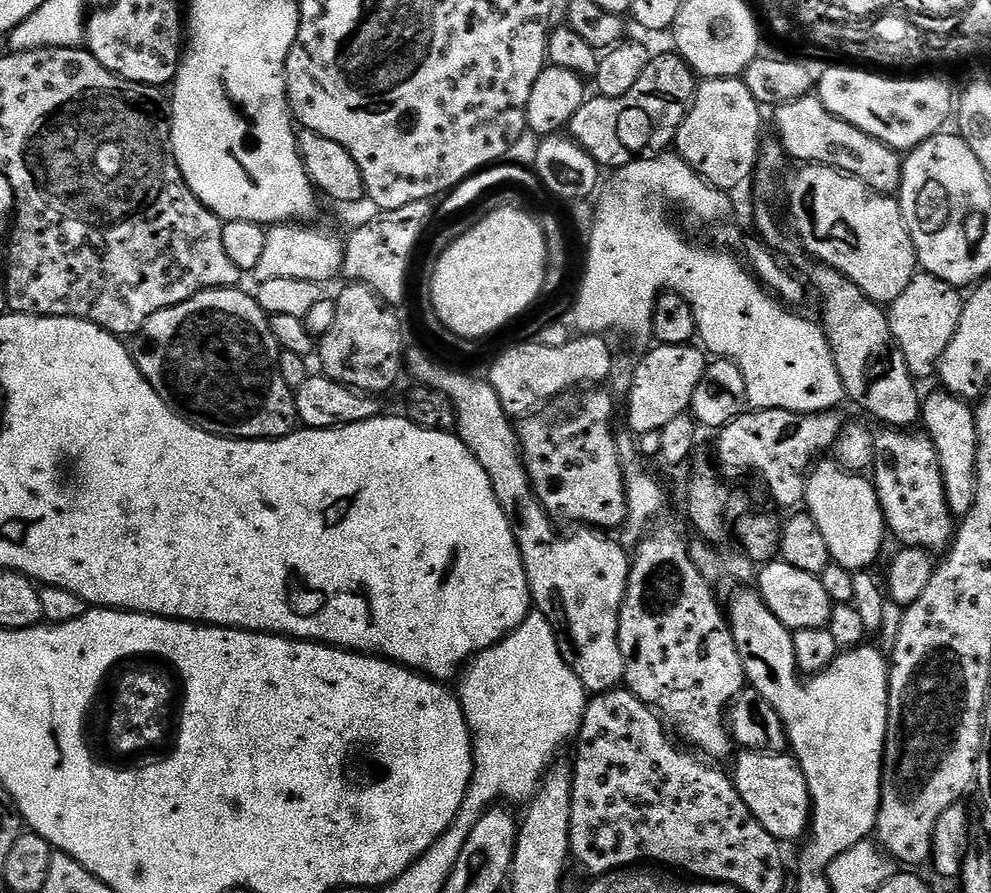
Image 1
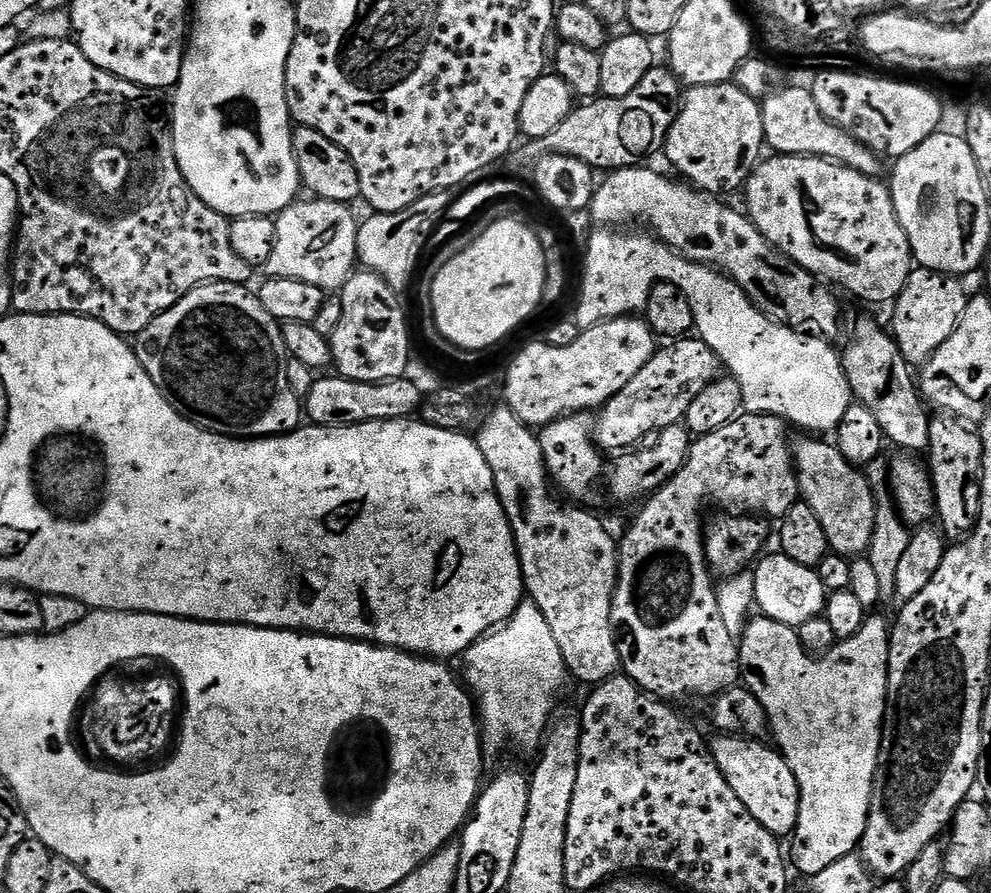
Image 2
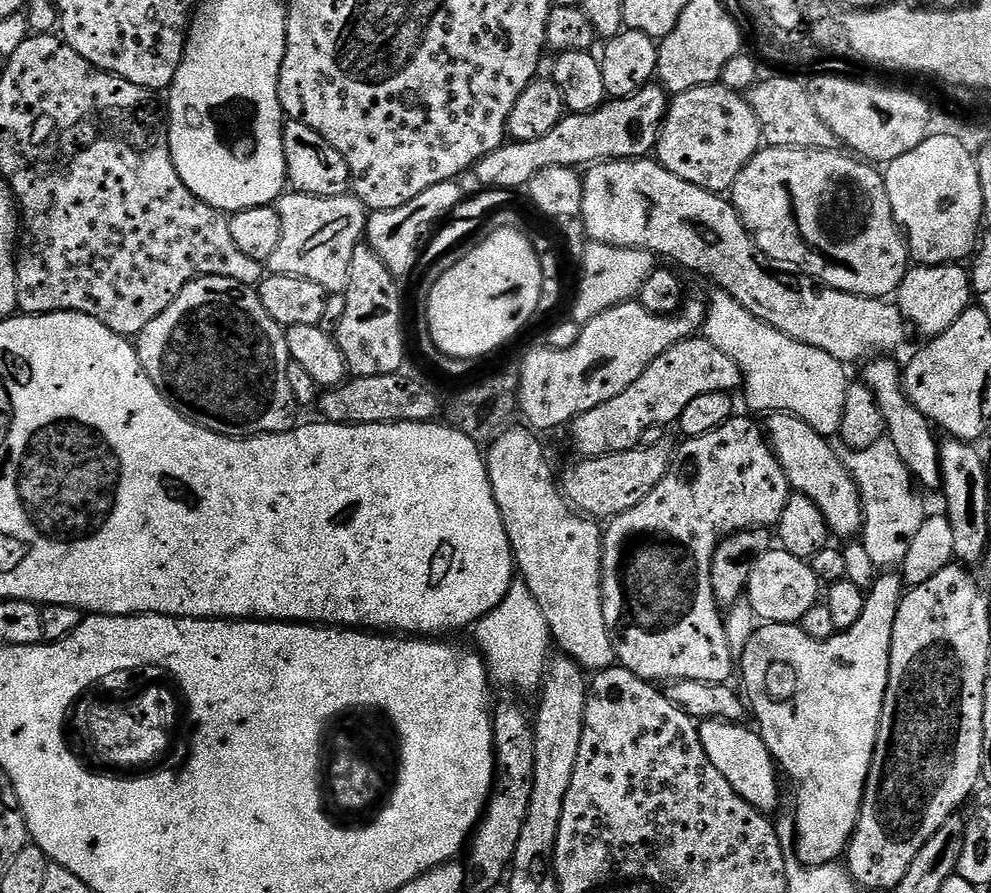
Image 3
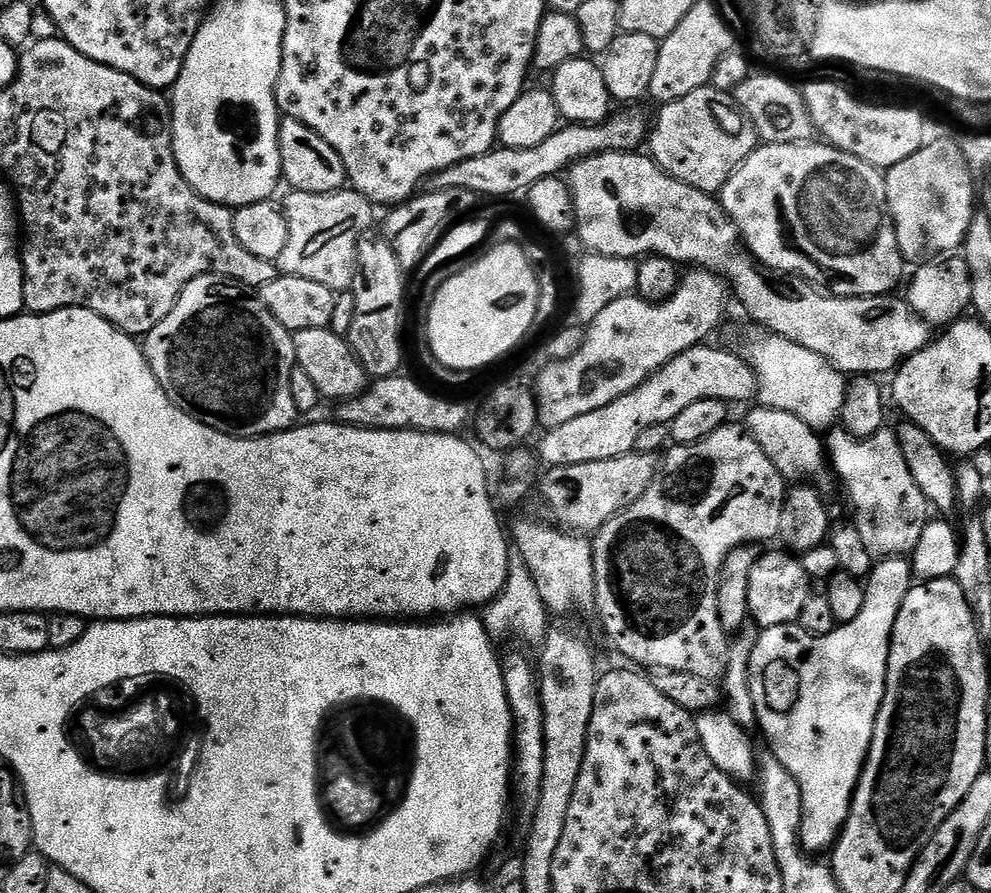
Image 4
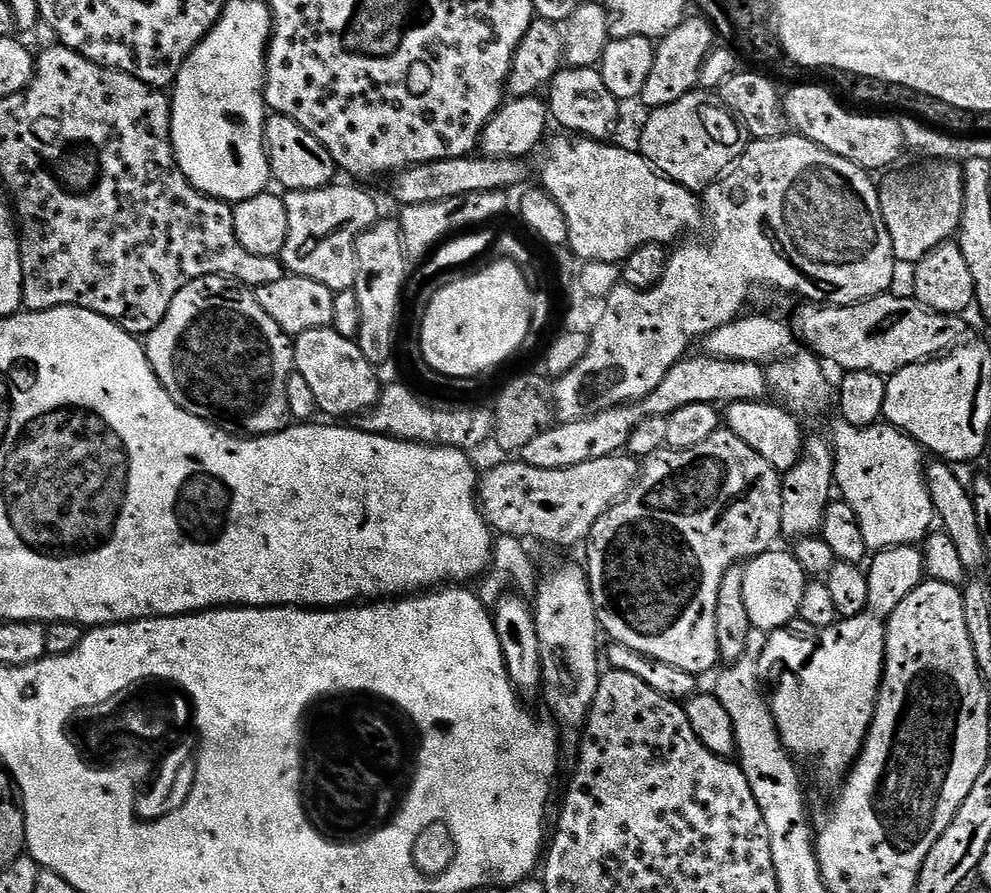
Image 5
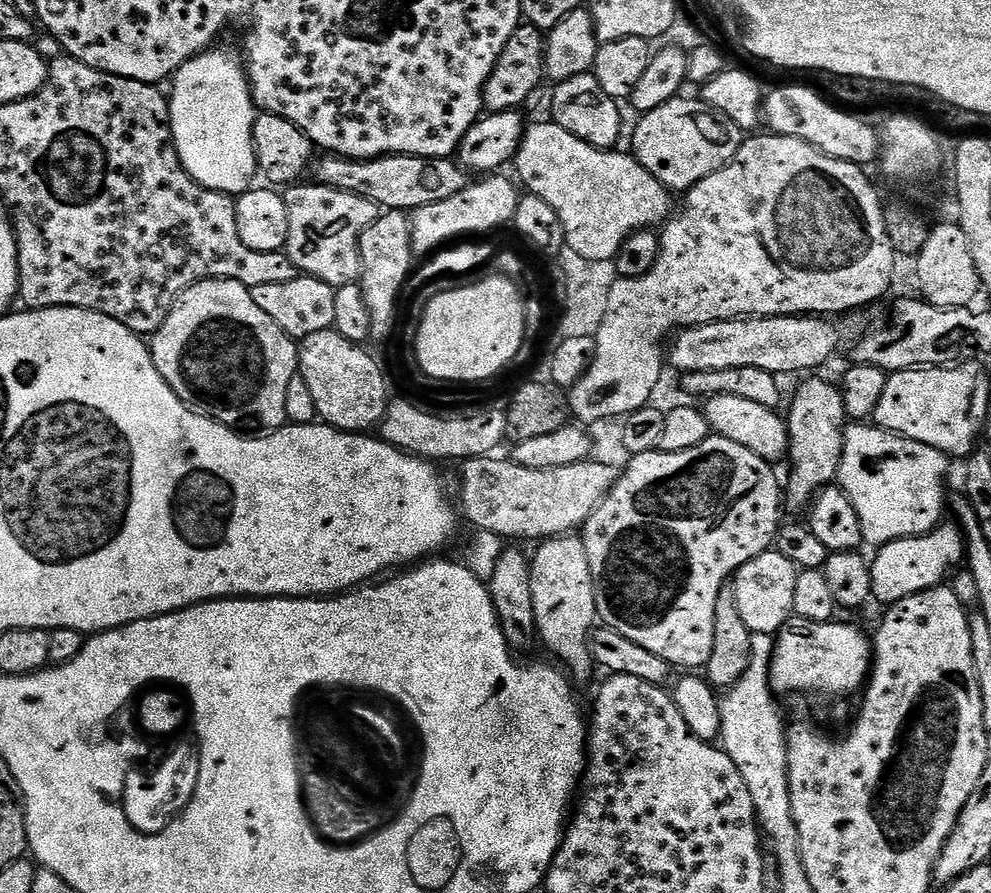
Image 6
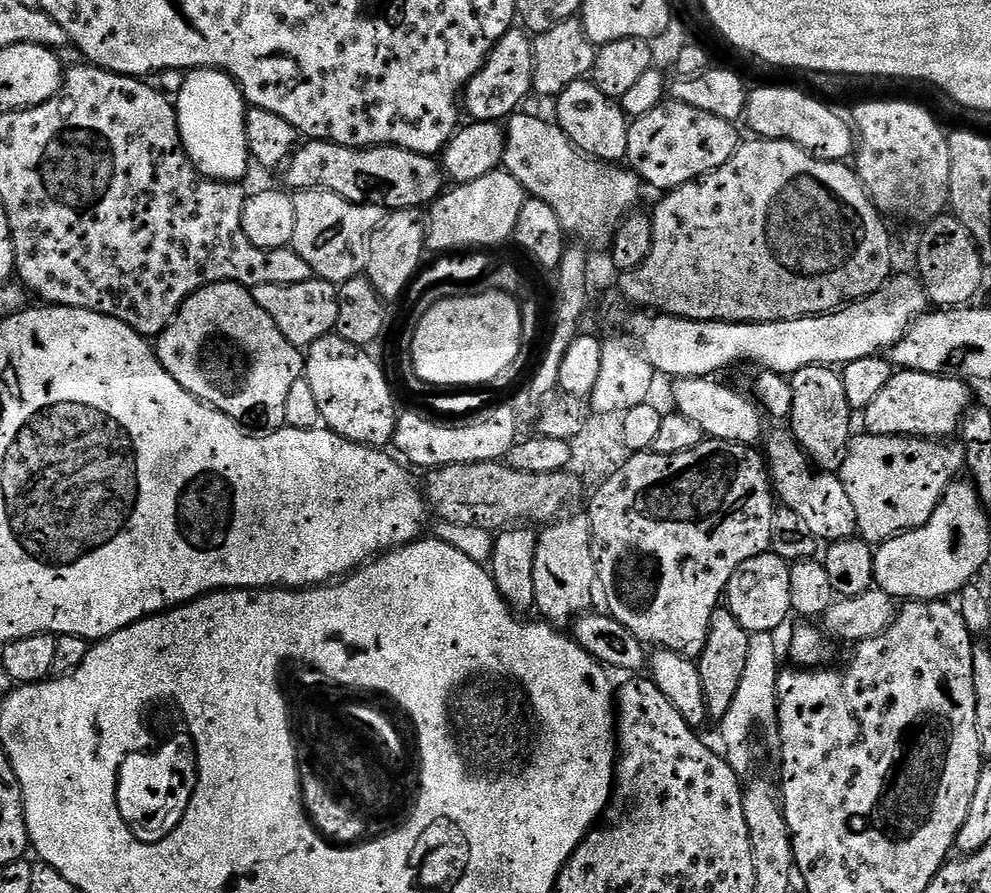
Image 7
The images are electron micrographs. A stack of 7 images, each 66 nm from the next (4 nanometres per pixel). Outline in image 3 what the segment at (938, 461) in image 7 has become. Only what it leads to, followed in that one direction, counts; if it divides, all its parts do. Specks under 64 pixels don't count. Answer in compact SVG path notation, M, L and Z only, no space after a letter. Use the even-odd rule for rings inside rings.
M887 438L874 442L874 446L868 446L866 450L845 451L842 459L862 498L862 542L866 546L866 551L870 553L877 569L895 569L909 553L910 546L913 545L914 538L917 537L926 517L924 504L916 497L917 489L914 487L913 478L906 470L902 458L898 458L898 449L895 448L894 442Z

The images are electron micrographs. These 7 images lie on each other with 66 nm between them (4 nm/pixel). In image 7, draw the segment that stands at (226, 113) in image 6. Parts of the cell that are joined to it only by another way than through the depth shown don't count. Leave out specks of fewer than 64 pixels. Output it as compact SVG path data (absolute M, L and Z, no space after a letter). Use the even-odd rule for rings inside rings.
M193 68L185 75L182 90L174 97L174 103L182 150L191 158L192 165L202 175L209 176L211 180L243 181L243 176L248 172L248 164L250 165L248 143L246 142L248 108L239 84L227 72L222 72L219 68Z

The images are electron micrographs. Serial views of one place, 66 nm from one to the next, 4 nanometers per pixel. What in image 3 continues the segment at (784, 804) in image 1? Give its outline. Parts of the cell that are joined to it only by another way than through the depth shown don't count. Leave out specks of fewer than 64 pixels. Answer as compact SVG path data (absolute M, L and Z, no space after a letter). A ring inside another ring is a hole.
M723 720L703 721L699 725L702 746L706 750L706 758L714 762L718 774L722 774L722 778L726 778L726 782L734 786L741 798L750 802L750 806L754 806L759 812L772 814L780 804L781 777L778 775L778 765L759 731L744 727L743 723L730 724Z

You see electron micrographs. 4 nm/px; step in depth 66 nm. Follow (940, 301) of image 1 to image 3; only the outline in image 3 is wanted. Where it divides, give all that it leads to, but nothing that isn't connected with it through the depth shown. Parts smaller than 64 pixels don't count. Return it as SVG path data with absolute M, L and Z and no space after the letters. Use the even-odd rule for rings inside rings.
M959 263L912 266L896 289L894 300L901 314L924 338L940 336L950 330L950 326L954 326L954 322L958 322L958 318L962 318L964 311L973 303L972 278L969 269L962 267Z

